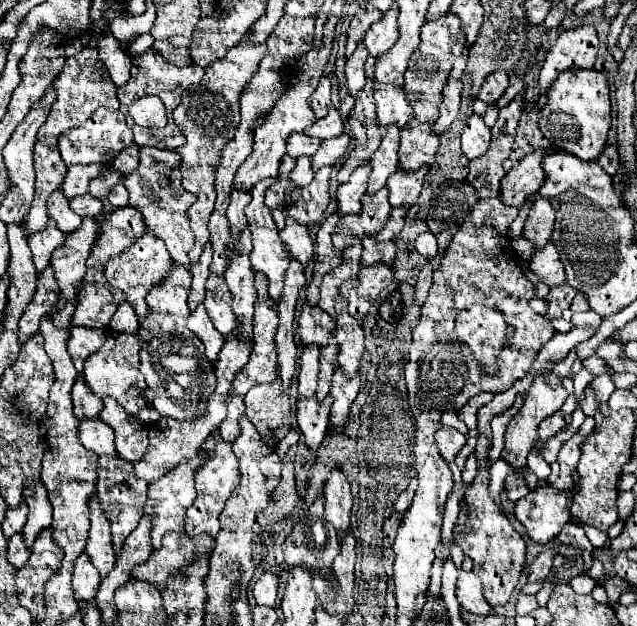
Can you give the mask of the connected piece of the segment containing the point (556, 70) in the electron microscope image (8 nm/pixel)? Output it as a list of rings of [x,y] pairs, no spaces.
[[[592,24],[576,26],[560,32],[554,46],[548,50],[542,72],[538,76],[540,94],[544,94],[550,84],[558,78],[558,74],[566,68],[592,68],[596,62],[596,54],[600,48],[600,40],[596,36],[596,28]]]

